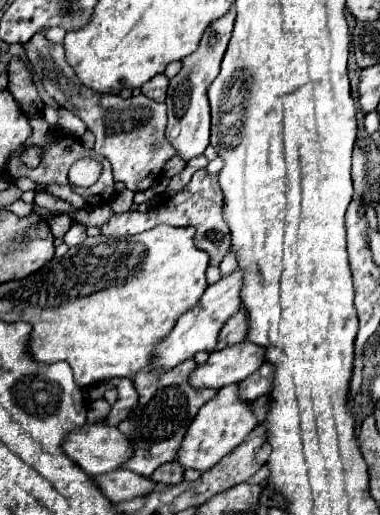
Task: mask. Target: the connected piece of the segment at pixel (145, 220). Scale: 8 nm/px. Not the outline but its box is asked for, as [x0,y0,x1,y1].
[101,168,229,266]

